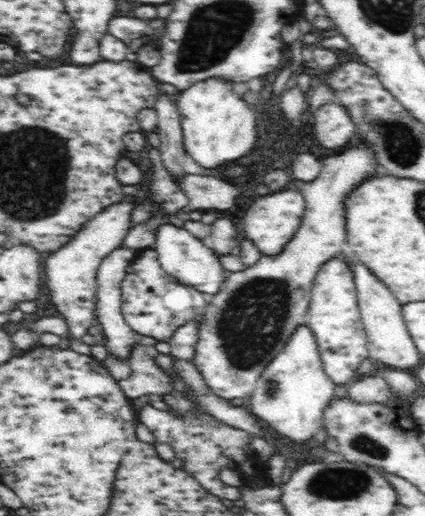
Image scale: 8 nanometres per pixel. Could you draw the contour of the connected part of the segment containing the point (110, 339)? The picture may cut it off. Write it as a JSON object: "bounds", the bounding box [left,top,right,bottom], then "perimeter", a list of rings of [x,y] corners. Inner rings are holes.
{"bounds":[95,247,157,363],"perimeter":[[[128,247],[114,249],[100,263],[97,270],[97,303],[95,306],[96,322],[102,326],[103,335],[105,336],[104,346],[108,355],[112,355],[118,361],[128,363],[131,358],[132,346],[149,345],[153,346],[157,340],[152,337],[144,337],[132,330],[132,327],[126,322],[122,314],[121,305],[121,282],[129,271],[130,264],[136,259],[137,253]]]}

